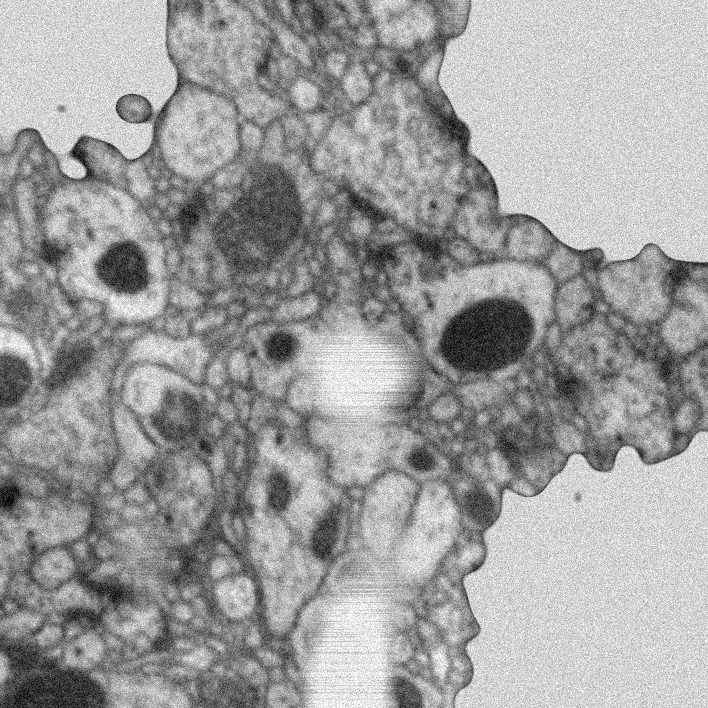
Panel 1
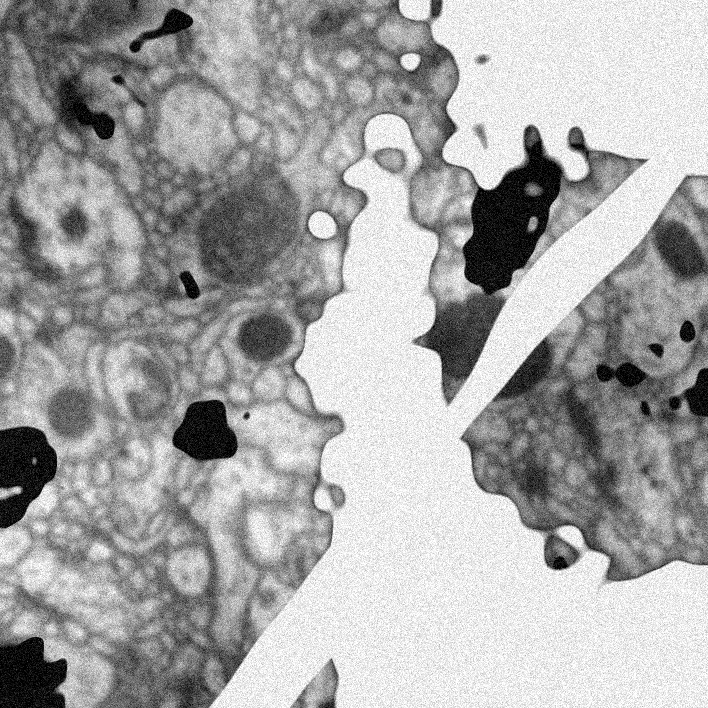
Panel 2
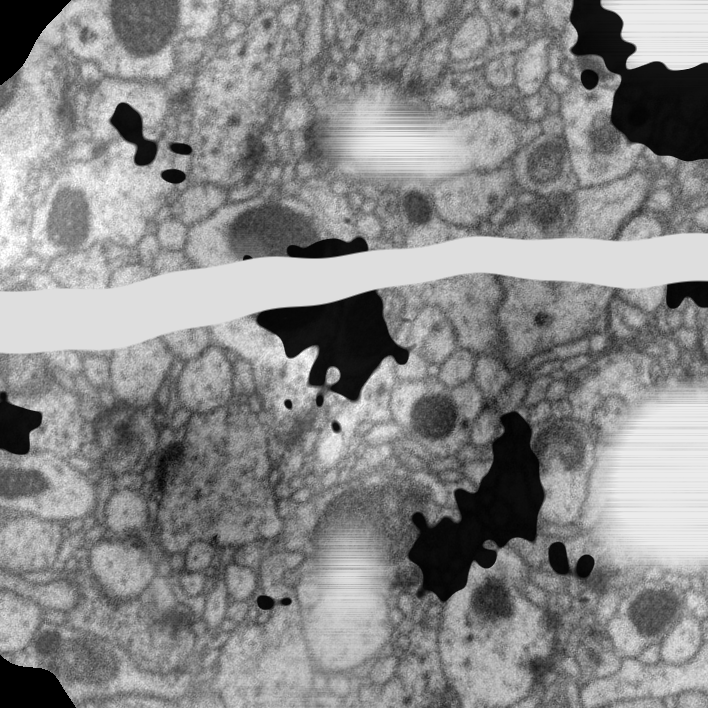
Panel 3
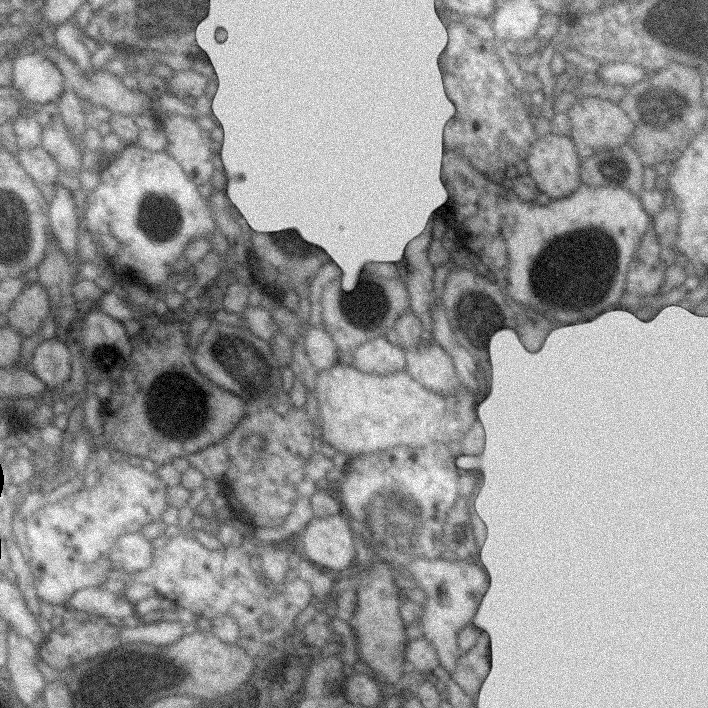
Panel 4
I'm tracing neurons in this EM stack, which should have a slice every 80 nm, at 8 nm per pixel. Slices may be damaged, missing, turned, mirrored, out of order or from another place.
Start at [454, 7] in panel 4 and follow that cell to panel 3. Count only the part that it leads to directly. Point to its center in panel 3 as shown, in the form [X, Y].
[122, 566]

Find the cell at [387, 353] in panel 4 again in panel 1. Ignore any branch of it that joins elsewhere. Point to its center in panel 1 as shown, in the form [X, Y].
[300, 392]

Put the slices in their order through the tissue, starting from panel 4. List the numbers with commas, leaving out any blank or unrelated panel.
4, 2, 3, 1

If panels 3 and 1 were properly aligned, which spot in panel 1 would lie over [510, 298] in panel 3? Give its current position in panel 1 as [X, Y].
[318, 487]

